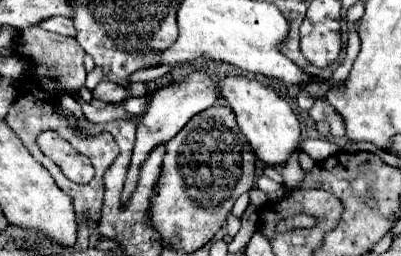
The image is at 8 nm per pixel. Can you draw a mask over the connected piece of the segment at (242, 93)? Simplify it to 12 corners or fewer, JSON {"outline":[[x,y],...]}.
{"outline":[[218,85],[254,155],[286,165],[302,143],[298,117],[268,85]]}

